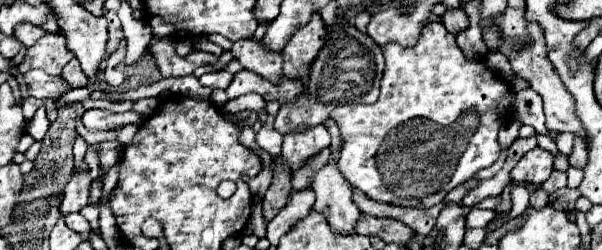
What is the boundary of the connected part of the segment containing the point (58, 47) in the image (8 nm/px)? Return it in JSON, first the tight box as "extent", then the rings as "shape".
{"extent":[18,33,74,75],"shape":[[[46,33],[42,35],[32,47],[28,47],[24,61],[18,65],[22,73],[26,73],[30,67],[44,69],[48,75],[60,75],[64,65],[74,57],[66,49],[66,39],[62,33]]]}

